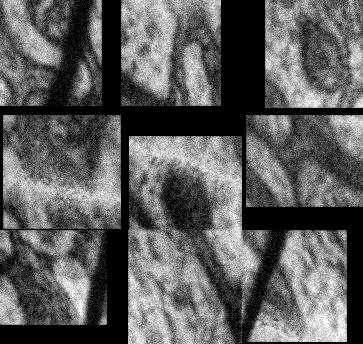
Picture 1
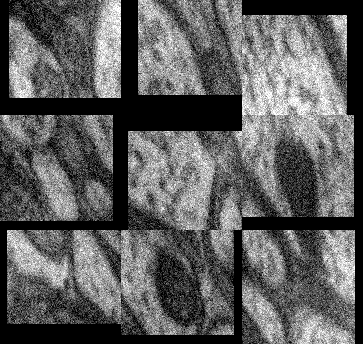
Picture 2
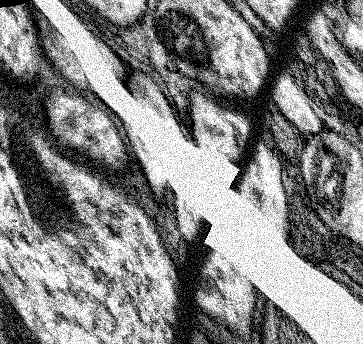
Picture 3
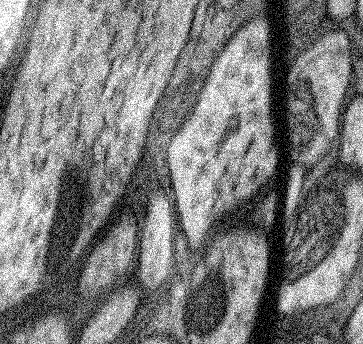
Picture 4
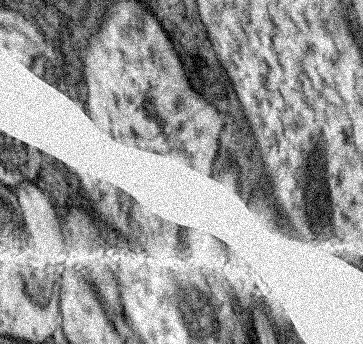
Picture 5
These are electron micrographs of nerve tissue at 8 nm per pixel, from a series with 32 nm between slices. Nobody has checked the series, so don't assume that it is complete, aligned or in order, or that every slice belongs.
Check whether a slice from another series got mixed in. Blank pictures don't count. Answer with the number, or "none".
none

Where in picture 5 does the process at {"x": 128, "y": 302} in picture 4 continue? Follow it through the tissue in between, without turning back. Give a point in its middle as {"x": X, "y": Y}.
{"x": 269, "y": 343}

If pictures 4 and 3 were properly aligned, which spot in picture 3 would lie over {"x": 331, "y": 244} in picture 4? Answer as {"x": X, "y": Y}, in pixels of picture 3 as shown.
{"x": 309, "y": 42}

